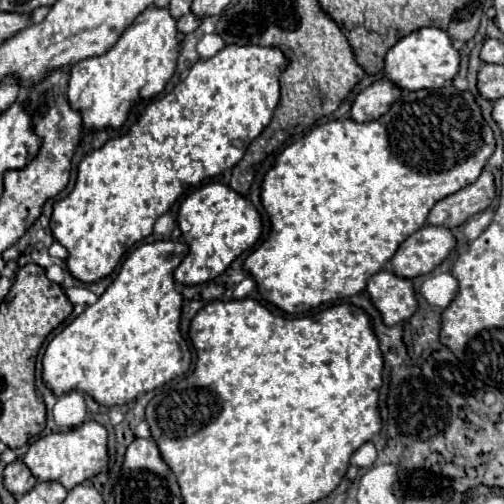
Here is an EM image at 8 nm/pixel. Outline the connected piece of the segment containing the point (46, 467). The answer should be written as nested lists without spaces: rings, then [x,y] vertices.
[[[87,421],[81,427],[45,435],[37,439],[29,451],[23,455],[23,463],[29,467],[33,477],[41,481],[59,481],[65,489],[73,489],[75,485],[91,479],[107,467],[107,431],[103,425],[95,421]]]

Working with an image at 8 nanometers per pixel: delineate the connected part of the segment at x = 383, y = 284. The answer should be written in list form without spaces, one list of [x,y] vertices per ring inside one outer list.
[[[379,271],[367,281],[371,303],[379,309],[387,327],[405,321],[415,313],[415,291],[409,279],[397,277],[393,271]]]

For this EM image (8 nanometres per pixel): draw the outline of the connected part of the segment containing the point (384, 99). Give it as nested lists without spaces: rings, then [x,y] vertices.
[[[387,79],[373,81],[369,87],[355,95],[351,103],[351,119],[355,119],[357,123],[379,119],[383,113],[387,113],[391,101],[395,101],[399,93],[401,91]]]

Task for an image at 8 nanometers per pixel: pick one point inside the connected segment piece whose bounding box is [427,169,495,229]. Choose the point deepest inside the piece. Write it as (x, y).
(450, 212)

